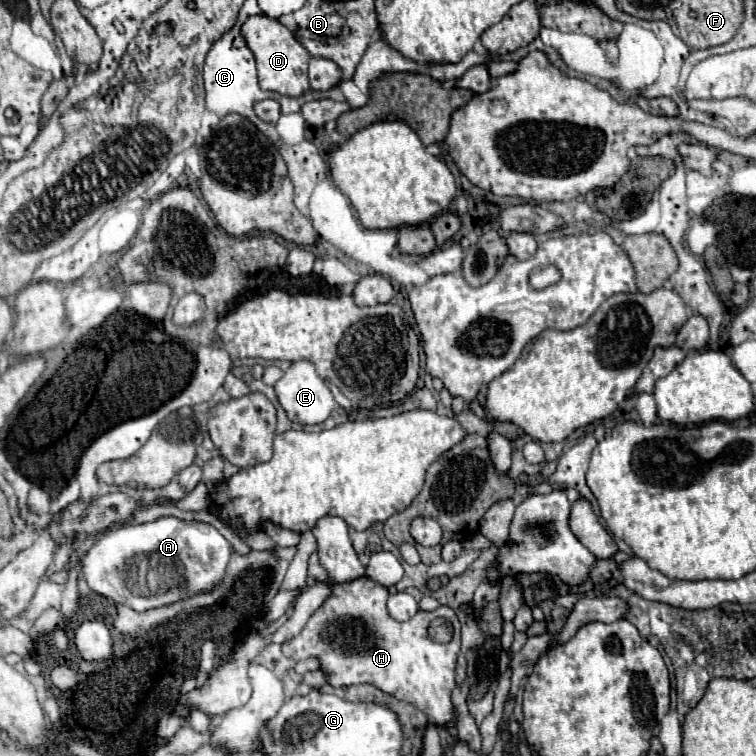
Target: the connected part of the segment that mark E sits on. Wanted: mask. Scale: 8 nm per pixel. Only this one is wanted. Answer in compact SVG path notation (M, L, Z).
M298 360L298 362L292 362L292 366L278 366L282 372L285 372L285 368L287 367L288 370L286 370L286 374L284 374L284 376L282 374L282 378L280 378L276 384L272 384L272 387L274 387L276 396L278 396L278 406L284 408L284 412L288 414L290 420L302 422L302 424L318 424L318 422L324 422L324 420L330 416L330 412L332 412L332 408L334 408L334 404L336 404L334 398L339 406L347 411L358 408L358 406L354 406L354 404L342 394L342 390L340 390L338 386L334 386L334 384L328 382L328 380L325 380L326 384L324 384L324 380L316 374L316 368L314 368L312 362L308 362L308 360Z

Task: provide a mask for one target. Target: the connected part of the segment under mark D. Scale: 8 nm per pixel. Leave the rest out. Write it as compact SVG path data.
M258 14L258 16L250 16L240 30L246 40L246 46L254 54L256 70L258 70L258 86L262 86L262 90L278 92L282 96L294 96L294 98L310 90L308 74L306 74L310 54L284 24L280 24L278 20L266 18L264 14Z

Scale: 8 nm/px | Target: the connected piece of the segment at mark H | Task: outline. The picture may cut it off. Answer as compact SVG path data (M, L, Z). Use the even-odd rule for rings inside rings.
M366 576L344 584L328 584L332 586L332 596L310 616L296 638L282 644L282 652L294 660L318 656L322 672L334 688L368 682L398 700L414 704L436 726L452 720L450 692L456 686L456 656L461 648L461 623L456 612L440 606L434 612L418 610L412 620L398 622L386 610L388 590L382 584ZM438 616L450 616L454 626L454 640L448 644L436 644L428 638L428 624Z

